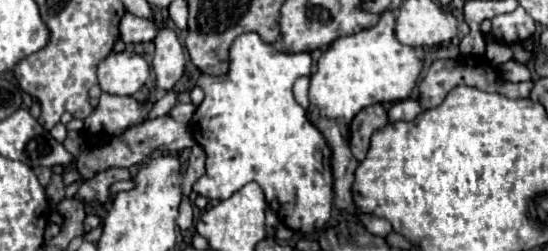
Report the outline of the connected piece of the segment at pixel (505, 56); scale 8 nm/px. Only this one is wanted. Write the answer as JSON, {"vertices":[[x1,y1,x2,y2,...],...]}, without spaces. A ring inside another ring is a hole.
{"vertices":[[487,42,485,54,487,54,487,58,491,60,493,66,501,66,501,64,505,64,513,58,511,48,507,44,499,44,499,42]]}

